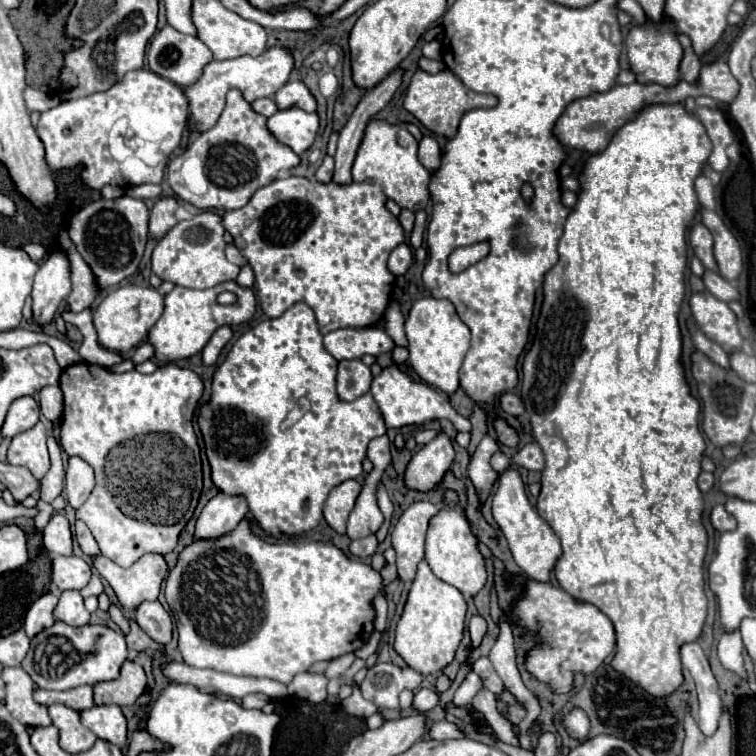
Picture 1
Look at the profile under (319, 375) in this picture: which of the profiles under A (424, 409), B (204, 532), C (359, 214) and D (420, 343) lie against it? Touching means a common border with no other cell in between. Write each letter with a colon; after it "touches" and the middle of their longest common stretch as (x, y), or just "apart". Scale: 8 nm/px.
A: touches (379, 409)
B: touches (238, 494)
C: touches (294, 304)
D: apart

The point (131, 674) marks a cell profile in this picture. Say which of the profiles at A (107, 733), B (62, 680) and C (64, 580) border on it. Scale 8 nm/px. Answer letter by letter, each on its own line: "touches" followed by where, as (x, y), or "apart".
A: touches (108, 704)
B: touches (113, 678)
C: apart

